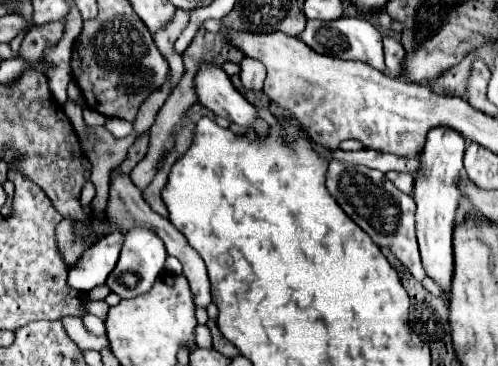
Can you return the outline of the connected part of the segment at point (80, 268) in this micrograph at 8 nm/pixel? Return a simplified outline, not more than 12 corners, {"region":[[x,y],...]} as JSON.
{"region":[[123,233],[107,235],[69,269],[67,285],[103,285],[117,263]]}

